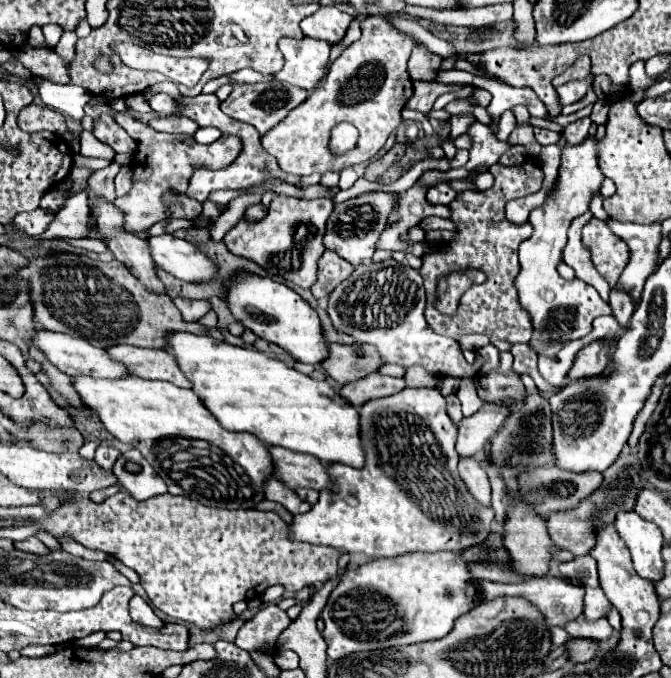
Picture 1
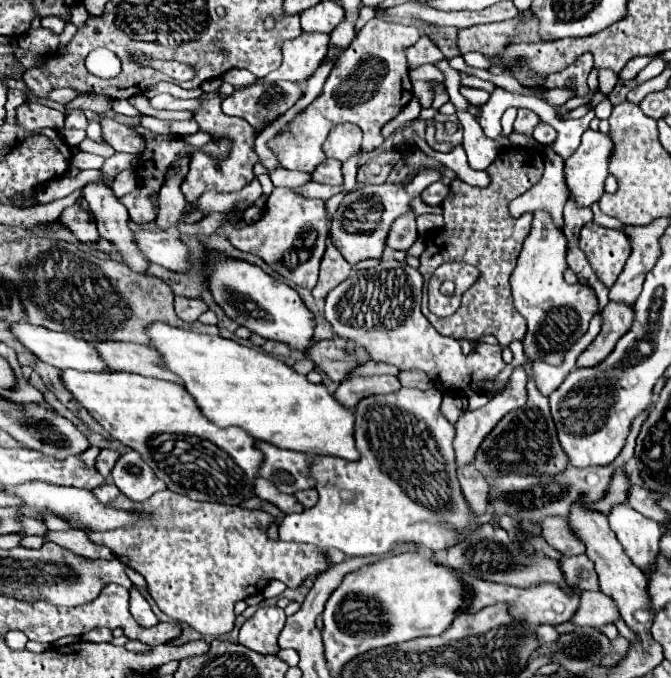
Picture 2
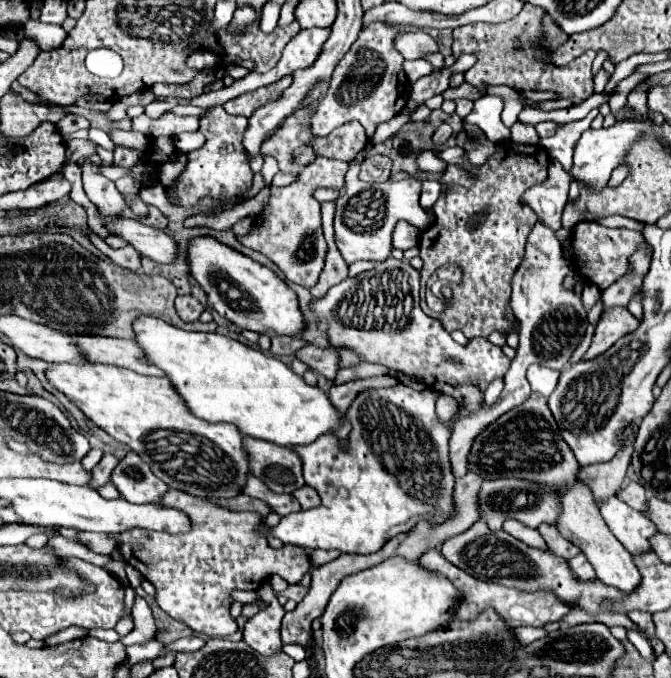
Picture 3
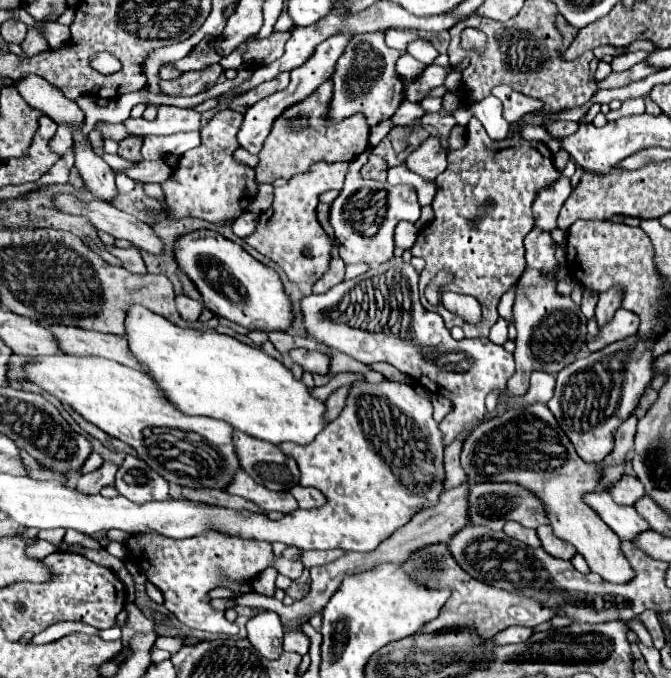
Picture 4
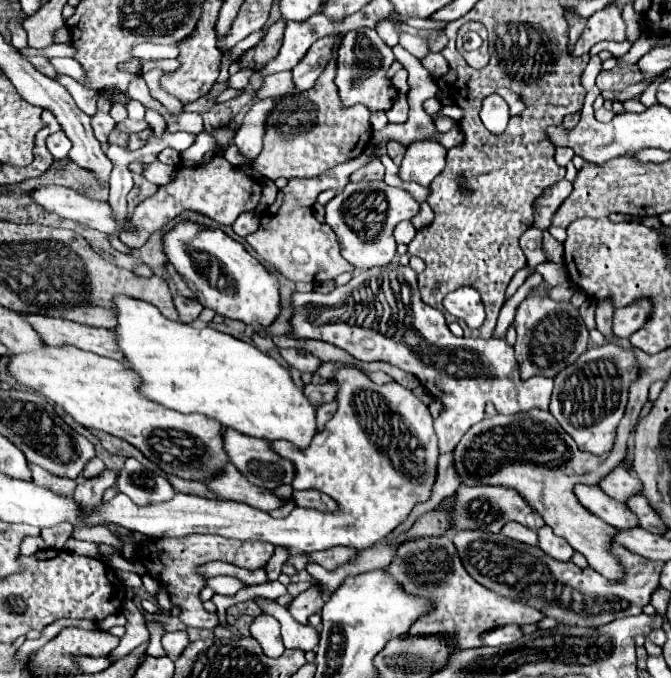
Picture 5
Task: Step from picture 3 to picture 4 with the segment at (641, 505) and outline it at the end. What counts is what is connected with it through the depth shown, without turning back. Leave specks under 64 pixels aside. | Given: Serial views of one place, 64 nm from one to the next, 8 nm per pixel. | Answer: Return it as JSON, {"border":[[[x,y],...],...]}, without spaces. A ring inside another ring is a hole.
{"border":[[[624,474],[624,478],[616,480],[616,484],[612,484],[612,488],[608,488],[608,494],[618,504],[632,506],[640,496],[644,496],[644,486],[640,484],[640,480],[636,480],[636,476]]]}

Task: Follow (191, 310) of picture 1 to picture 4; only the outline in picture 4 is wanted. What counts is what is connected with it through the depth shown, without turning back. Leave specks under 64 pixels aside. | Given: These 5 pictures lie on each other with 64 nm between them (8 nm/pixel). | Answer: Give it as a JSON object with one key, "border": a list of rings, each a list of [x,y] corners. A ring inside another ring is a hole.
{"border":[[[180,294],[180,296],[176,296],[176,308],[178,308],[180,316],[186,322],[194,322],[194,320],[198,320],[198,316],[200,316],[200,312],[202,312],[204,306],[200,302],[196,302],[196,300]]]}

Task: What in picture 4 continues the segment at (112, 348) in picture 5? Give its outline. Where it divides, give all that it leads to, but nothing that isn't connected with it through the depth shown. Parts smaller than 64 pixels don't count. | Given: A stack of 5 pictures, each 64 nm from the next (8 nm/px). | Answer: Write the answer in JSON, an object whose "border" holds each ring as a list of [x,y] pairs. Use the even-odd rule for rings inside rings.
{"border":[[[48,324],[46,328],[52,330],[54,340],[64,352],[78,354],[78,356],[102,356],[108,360],[116,360],[124,366],[142,370],[138,360],[128,352],[128,344],[124,336],[92,332],[92,330],[82,330],[64,324]]]}

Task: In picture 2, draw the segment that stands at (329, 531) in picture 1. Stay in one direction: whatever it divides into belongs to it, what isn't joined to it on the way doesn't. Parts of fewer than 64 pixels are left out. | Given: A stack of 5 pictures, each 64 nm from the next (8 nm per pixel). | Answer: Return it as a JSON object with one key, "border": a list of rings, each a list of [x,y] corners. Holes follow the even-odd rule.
{"border":[[[400,388],[392,394],[376,394],[360,400],[354,412],[354,440],[356,450],[360,452],[360,460],[350,462],[338,456],[314,456],[312,468],[308,470],[316,480],[318,504],[300,514],[286,514],[278,528],[280,540],[306,542],[324,550],[338,548],[348,556],[380,556],[386,554],[396,542],[416,542],[422,548],[438,552],[460,542],[466,536],[468,528],[474,530],[478,524],[492,522],[492,514],[482,514],[480,518],[472,516],[460,492],[452,448],[454,426],[440,414],[440,400],[442,392],[436,388]]]}

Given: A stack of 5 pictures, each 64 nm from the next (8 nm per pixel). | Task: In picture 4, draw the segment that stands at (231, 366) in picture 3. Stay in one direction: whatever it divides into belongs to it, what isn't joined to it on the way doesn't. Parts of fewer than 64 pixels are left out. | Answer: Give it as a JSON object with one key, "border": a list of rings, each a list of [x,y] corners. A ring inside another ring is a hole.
{"border":[[[130,304],[124,320],[128,348],[134,358],[148,368],[148,376],[160,388],[164,398],[172,402],[184,414],[198,414],[216,420],[228,422],[234,430],[240,430],[248,436],[280,444],[280,442],[294,442],[294,444],[310,444],[316,434],[324,428],[324,404],[310,396],[310,390],[292,376],[292,372],[266,352],[256,346],[248,346],[238,342],[232,336],[218,334],[216,330],[194,330],[194,328],[180,328],[166,320],[164,316],[140,306]]]}

